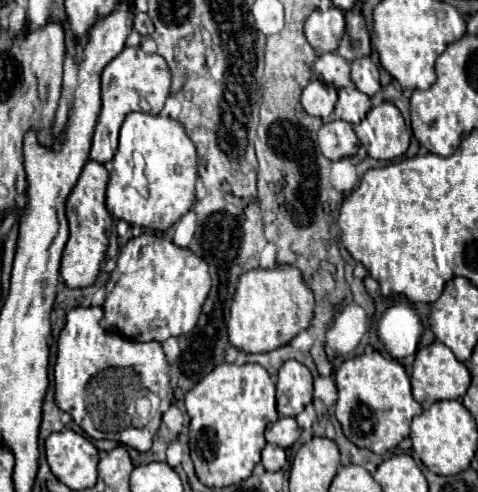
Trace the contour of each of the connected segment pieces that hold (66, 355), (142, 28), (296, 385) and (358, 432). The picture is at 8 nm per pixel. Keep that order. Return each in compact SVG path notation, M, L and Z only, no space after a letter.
M78 306L68 312L66 326L60 332L54 366L56 404L60 410L68 412L90 438L114 440L138 452L148 452L160 418L152 418L144 424L136 412L136 402L142 400L142 388L146 388L160 398L160 412L166 412L172 404L172 386L162 344L154 340L136 342L106 332L100 326L102 316L102 306Z
M136 12L134 14L134 30L140 34L140 36L150 36L154 32L154 24L150 20L148 14L144 12Z
M286 360L278 372L276 408L280 416L298 416L312 402L312 374L296 362Z
M378 350L344 360L336 370L336 386L336 420L342 424L344 436L358 448L368 448L376 454L396 448L410 434L412 418L422 412L422 406L412 398L404 366Z

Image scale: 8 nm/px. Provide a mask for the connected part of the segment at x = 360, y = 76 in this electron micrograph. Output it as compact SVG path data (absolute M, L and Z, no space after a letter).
M370 56L364 58L356 58L352 62L352 82L358 86L358 90L362 90L368 96L374 96L376 92L380 92L380 80L378 80L378 68L376 64L370 60Z

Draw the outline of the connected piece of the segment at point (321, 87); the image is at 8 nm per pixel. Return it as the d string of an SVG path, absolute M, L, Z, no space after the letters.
M312 80L302 90L302 106L310 116L318 118L330 118L334 104L338 99L338 92L334 86L322 84L320 80Z

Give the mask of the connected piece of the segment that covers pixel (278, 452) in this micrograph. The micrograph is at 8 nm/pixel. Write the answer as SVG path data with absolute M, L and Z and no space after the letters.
M266 444L262 450L262 464L266 472L278 472L286 464L286 454L276 444Z

